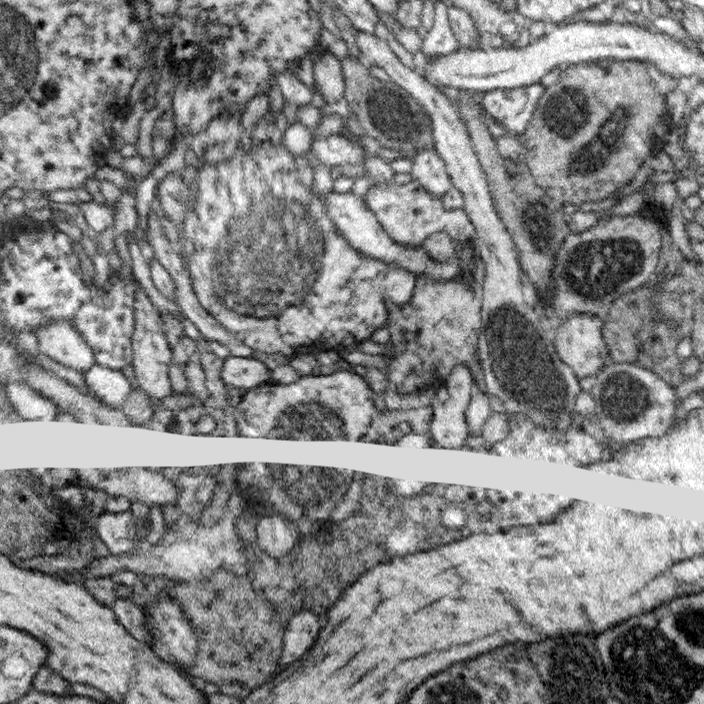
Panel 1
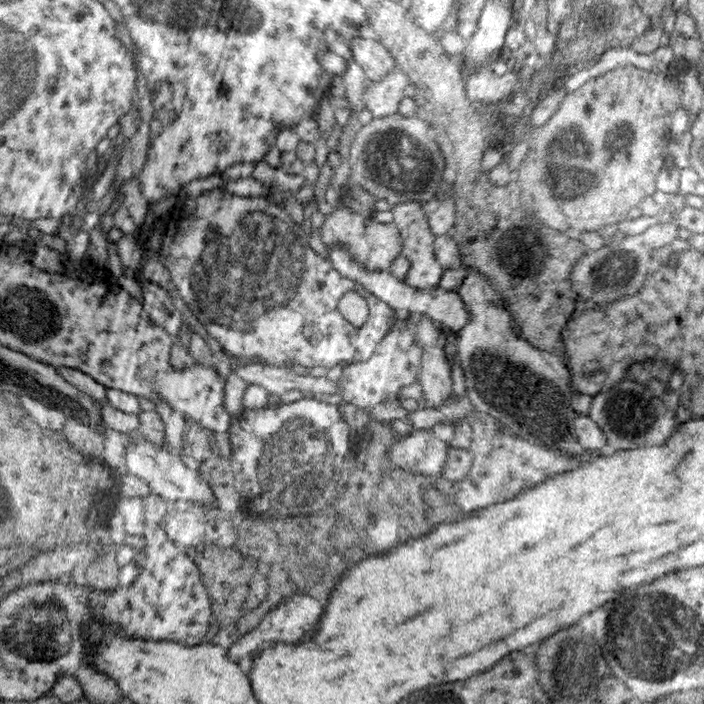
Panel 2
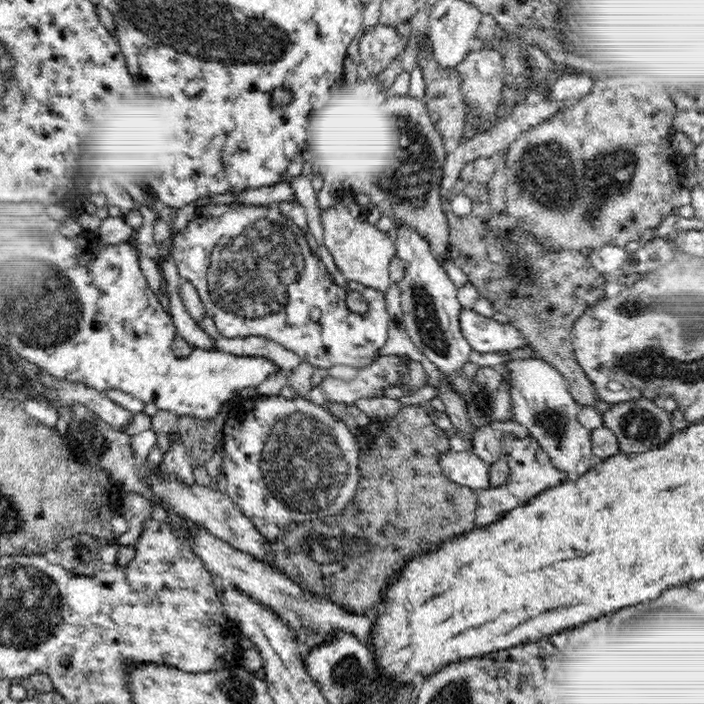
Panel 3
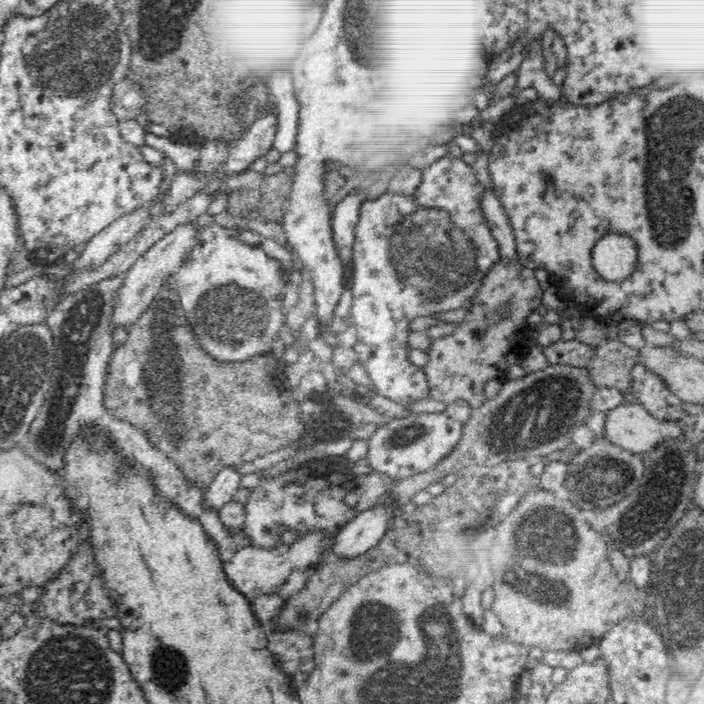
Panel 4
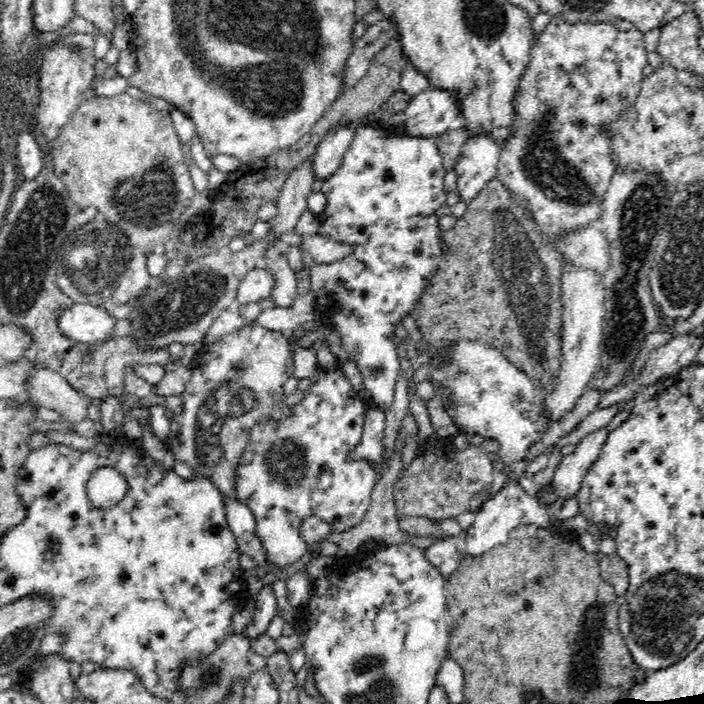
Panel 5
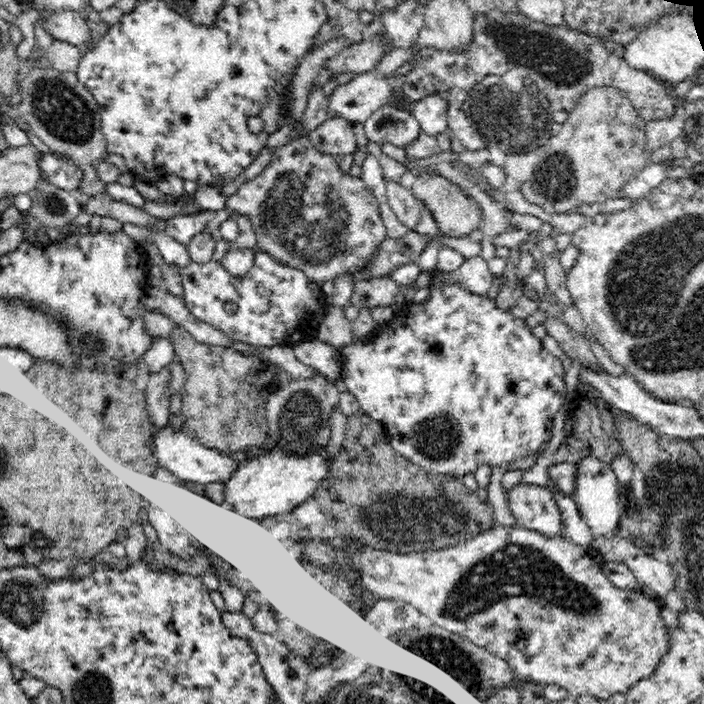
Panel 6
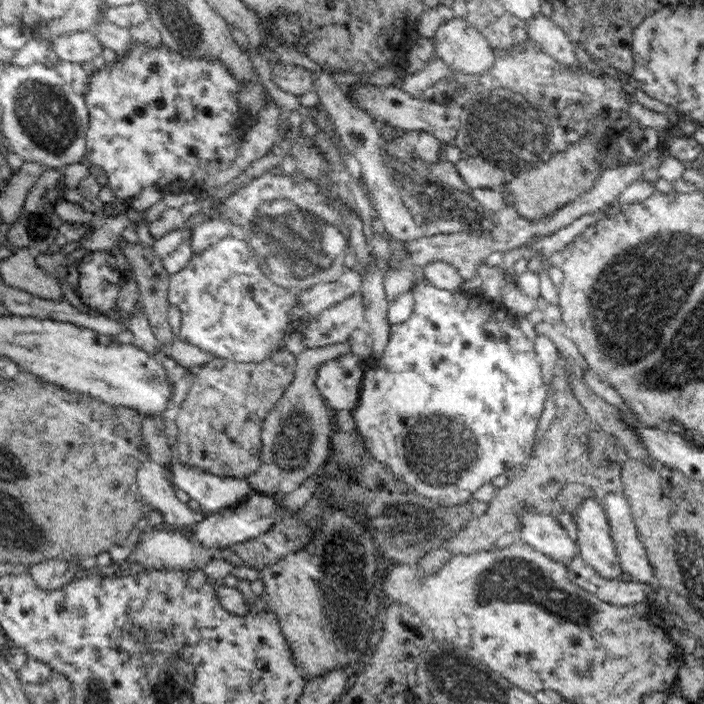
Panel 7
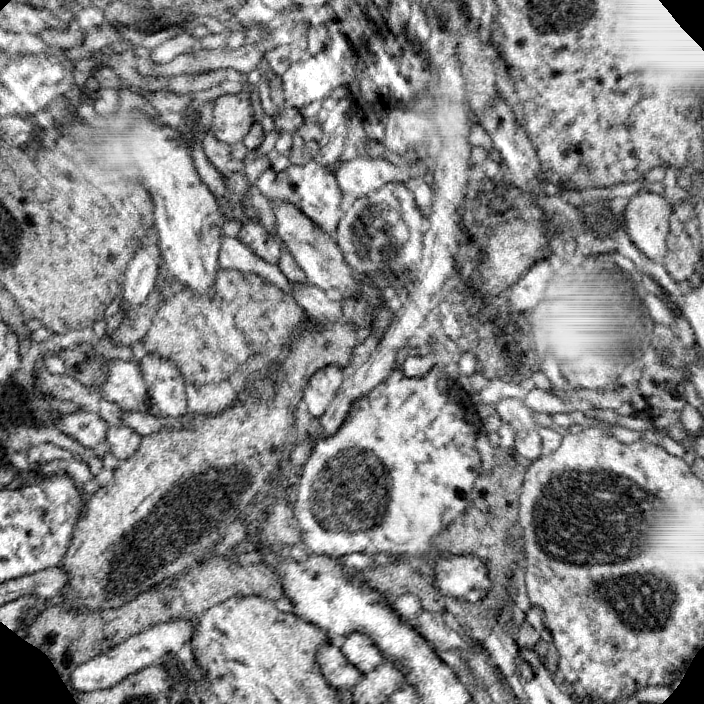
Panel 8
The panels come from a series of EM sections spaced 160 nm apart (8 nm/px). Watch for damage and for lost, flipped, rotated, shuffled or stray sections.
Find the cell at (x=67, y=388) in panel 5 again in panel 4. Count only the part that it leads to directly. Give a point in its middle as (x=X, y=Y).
(x=695, y=383)

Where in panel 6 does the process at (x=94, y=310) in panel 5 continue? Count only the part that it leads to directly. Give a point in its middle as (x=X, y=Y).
(x=430, y=112)

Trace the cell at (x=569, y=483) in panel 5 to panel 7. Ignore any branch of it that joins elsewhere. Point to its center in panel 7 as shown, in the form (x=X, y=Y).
(x=154, y=486)

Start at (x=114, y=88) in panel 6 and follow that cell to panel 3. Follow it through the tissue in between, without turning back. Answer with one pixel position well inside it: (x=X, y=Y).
(x=210, y=34)

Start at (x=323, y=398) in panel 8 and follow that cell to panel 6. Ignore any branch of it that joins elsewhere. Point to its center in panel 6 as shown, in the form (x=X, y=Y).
(x=316, y=354)

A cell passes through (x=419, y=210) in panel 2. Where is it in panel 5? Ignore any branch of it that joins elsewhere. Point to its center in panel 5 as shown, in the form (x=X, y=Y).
(x=256, y=285)

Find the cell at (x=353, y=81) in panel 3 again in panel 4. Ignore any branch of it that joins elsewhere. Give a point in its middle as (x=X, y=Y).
(x=570, y=352)

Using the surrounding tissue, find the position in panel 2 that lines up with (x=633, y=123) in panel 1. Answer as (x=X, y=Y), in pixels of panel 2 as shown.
(x=634, y=143)

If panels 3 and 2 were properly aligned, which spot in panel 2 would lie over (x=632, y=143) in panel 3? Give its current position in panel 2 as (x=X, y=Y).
(x=623, y=125)

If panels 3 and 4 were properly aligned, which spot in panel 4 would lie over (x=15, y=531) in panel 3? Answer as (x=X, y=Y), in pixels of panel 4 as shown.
(x=148, y=35)

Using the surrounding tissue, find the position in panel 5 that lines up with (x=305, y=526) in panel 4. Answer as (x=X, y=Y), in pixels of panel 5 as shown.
(x=373, y=173)

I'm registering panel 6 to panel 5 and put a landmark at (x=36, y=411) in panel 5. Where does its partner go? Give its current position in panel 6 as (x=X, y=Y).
(x=368, y=22)

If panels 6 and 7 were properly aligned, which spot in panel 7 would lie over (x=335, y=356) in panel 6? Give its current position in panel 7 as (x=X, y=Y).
(x=326, y=370)

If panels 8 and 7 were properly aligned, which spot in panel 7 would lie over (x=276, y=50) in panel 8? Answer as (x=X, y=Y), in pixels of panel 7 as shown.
(x=76, y=198)

